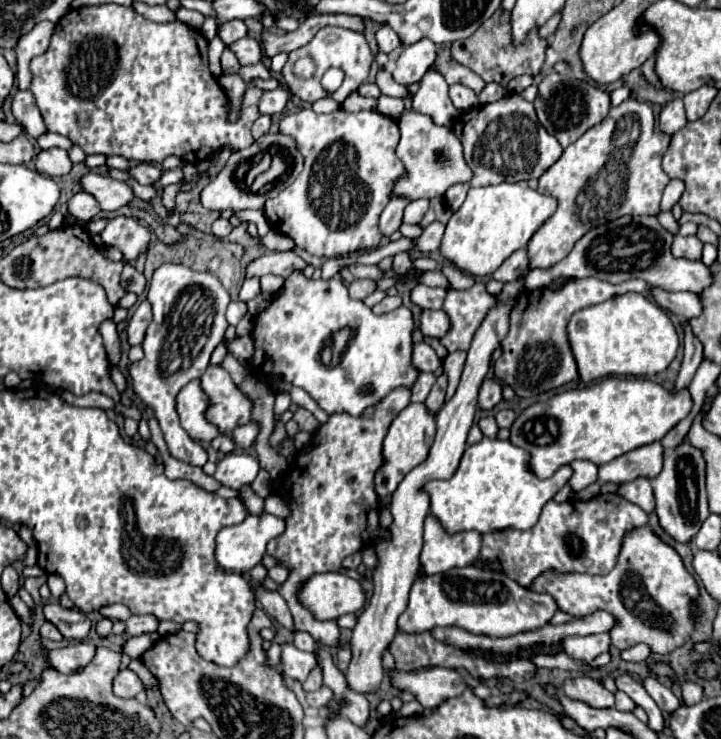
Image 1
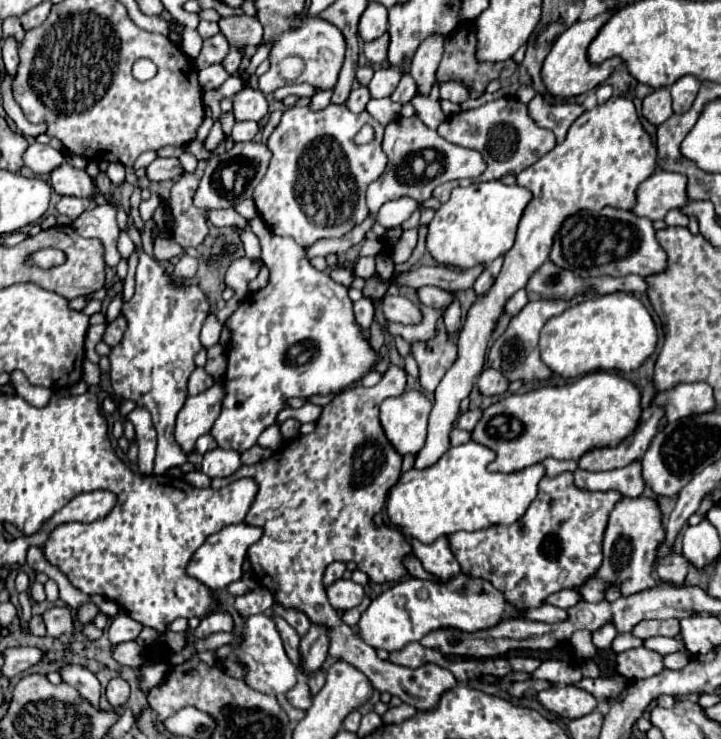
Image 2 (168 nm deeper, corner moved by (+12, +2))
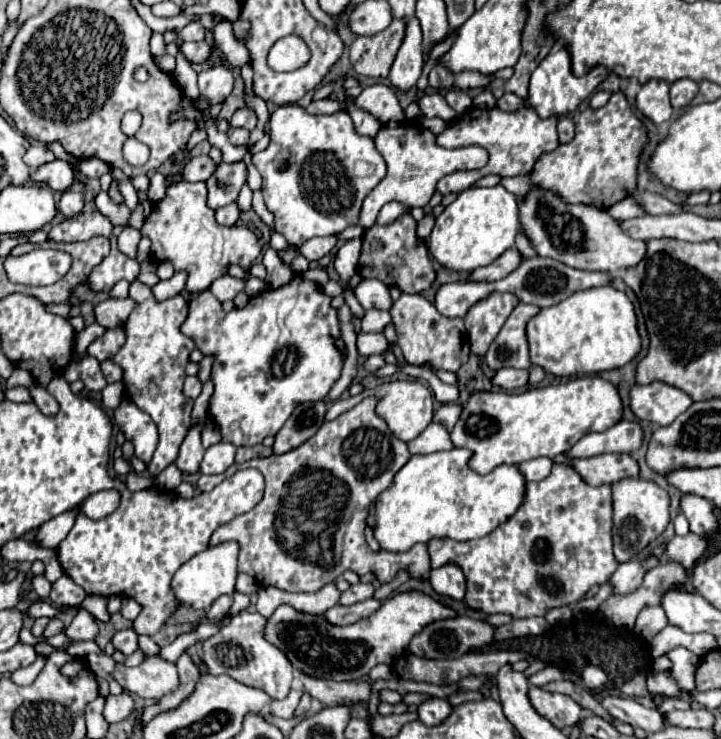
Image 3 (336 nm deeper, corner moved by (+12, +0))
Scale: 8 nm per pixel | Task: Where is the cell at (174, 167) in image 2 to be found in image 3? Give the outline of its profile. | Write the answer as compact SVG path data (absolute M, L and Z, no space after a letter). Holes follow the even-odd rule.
M208 155L194 157L192 161L182 165L182 173L186 181L208 181L208 177L212 177L214 171L216 171L216 163Z

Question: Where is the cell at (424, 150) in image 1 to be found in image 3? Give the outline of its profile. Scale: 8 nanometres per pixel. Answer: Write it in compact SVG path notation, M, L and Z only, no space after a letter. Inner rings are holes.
M404 123L396 129L382 127L376 135L376 149L382 153L388 171L386 177L372 189L372 193L364 199L362 211L360 211L360 227L370 229L376 223L378 211L388 201L400 201L406 207L426 207L430 203L430 197L436 191L436 183L454 171L470 171L470 169L482 169L488 163L488 153L480 147L460 147L460 149L444 149L436 145L436 137L424 129L422 125Z

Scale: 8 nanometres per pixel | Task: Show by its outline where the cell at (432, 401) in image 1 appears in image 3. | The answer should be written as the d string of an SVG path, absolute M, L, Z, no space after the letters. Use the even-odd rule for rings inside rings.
M402 293L400 299L394 301L390 315L396 327L398 345L404 353L406 363L410 365L430 363L432 367L456 373L462 367L462 363L468 361L470 347L468 347L468 335L464 329L464 321L440 315L438 309L430 301L426 301L422 295Z

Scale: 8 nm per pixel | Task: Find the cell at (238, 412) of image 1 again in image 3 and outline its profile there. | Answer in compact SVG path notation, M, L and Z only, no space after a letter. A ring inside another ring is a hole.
M186 377L184 381L184 395L190 399L196 399L202 391L202 383L198 381L198 377Z

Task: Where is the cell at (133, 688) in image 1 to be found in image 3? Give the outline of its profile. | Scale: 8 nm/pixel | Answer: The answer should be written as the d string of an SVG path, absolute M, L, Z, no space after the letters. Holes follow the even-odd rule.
M128 693L122 695L108 695L106 697L106 707L104 707L104 719L108 723L120 723L130 717L134 709L134 701Z

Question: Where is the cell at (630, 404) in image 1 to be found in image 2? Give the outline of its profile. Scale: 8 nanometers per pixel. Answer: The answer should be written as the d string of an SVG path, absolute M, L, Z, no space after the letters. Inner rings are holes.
M596 371L562 387L542 387L498 401L484 409L472 439L496 453L496 459L488 465L490 471L516 473L548 457L578 461L596 447L616 447L640 427L640 413L640 391L632 381Z

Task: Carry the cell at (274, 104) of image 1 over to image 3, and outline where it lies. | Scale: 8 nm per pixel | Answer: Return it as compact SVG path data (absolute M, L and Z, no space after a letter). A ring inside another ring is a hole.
M244 107L244 109L238 109L232 119L230 119L230 127L244 127L248 131L252 131L256 127L256 115L252 109Z

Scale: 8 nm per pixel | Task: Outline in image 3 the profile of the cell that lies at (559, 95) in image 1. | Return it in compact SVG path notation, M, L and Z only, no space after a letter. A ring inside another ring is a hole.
M560 117L558 119L558 133L560 133L560 143L568 143L574 137L574 121L570 117Z

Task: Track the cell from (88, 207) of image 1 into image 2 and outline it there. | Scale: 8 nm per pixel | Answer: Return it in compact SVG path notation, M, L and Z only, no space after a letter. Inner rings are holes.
M62 197L58 201L58 205L56 205L56 211L60 215L70 217L74 221L74 219L78 219L86 211L86 201L84 199L78 199L78 197Z

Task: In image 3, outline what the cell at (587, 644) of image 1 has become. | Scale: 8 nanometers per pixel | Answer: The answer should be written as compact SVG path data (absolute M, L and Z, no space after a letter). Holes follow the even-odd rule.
M642 559L642 561L628 561L628 563L622 563L616 573L612 575L610 583L614 583L616 591L614 593L630 593L634 591L640 583L642 583L642 577L648 569L652 569L654 565L658 565L660 561L658 559Z

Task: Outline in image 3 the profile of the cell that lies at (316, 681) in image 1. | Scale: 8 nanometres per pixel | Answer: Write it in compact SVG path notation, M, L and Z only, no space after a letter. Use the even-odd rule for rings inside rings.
M374 597L362 601L362 603L354 603L354 605L334 605L332 609L326 611L326 619L332 623L332 625L350 625L350 623L356 623L364 617L370 617L376 609L380 609L382 601L376 601Z

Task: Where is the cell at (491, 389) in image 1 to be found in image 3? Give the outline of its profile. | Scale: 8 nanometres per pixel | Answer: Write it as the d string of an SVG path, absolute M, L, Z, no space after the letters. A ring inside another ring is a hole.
M500 369L492 383L502 389L518 389L528 383L528 375L530 375L528 369Z

